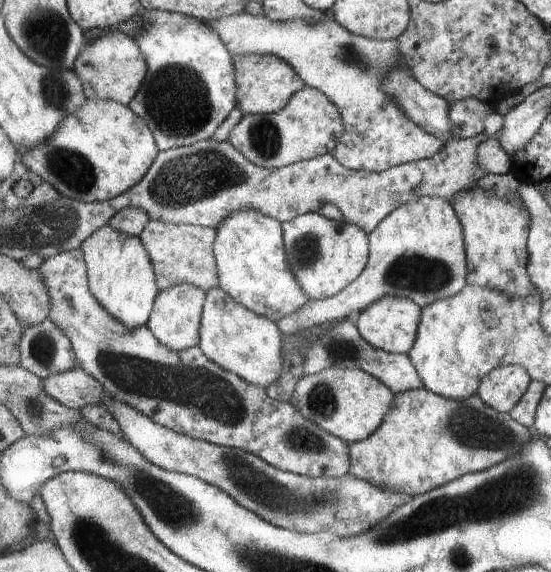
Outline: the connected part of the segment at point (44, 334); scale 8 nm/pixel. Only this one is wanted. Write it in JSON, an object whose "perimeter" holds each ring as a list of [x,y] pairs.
{"perimeter":[[[48,317],[41,324],[26,326],[21,339],[21,365],[45,380],[54,374],[72,372],[81,365],[81,360],[65,331]]]}

